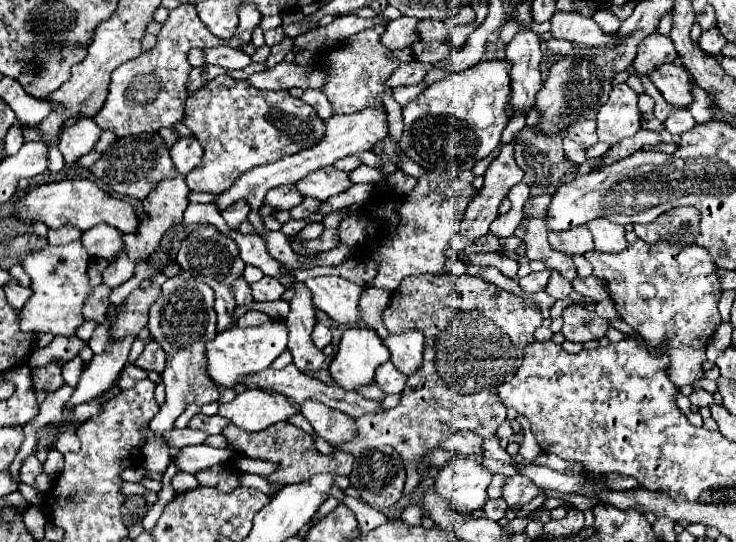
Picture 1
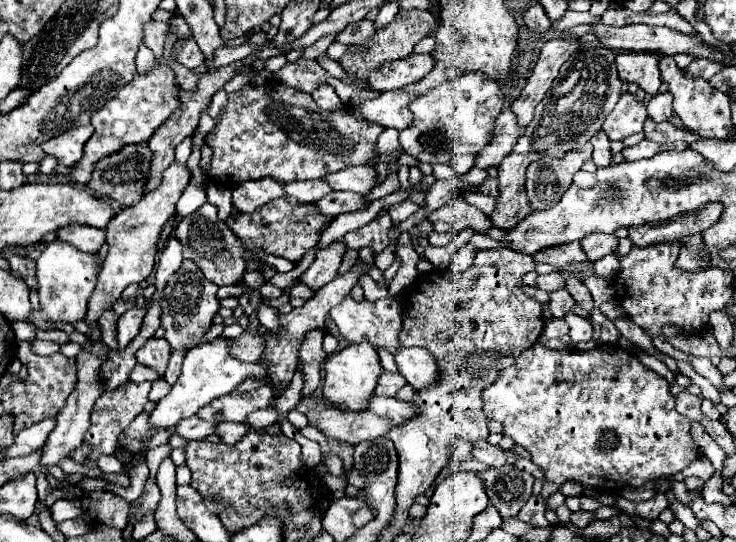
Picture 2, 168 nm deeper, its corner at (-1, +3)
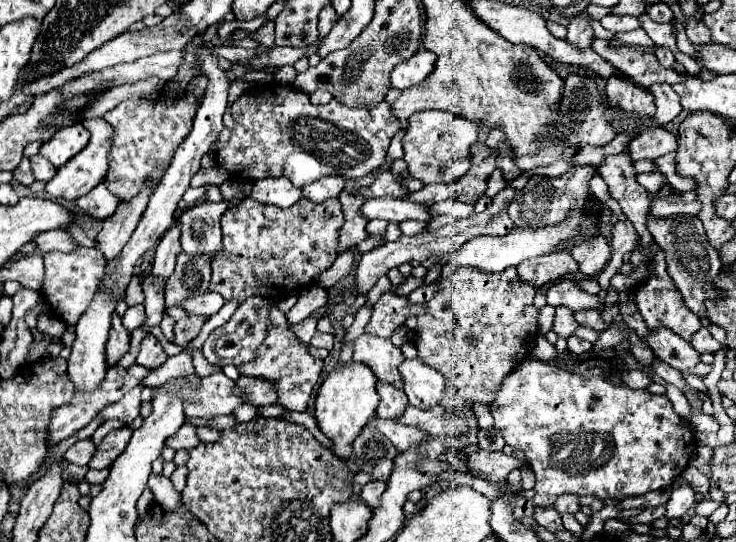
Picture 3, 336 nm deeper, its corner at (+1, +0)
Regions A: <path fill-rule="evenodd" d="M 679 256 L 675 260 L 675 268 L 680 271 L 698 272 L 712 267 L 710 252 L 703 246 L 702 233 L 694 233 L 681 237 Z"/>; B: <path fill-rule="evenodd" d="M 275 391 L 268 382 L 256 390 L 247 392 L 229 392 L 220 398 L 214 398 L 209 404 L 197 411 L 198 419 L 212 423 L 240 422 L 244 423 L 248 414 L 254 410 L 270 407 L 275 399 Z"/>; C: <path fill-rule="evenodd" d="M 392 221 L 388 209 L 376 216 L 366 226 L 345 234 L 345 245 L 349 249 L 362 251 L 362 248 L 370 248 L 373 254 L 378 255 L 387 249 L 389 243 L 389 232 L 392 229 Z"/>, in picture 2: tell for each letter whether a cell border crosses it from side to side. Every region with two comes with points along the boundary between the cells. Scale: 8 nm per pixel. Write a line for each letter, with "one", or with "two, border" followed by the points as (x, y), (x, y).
A: one
B: one
C: one

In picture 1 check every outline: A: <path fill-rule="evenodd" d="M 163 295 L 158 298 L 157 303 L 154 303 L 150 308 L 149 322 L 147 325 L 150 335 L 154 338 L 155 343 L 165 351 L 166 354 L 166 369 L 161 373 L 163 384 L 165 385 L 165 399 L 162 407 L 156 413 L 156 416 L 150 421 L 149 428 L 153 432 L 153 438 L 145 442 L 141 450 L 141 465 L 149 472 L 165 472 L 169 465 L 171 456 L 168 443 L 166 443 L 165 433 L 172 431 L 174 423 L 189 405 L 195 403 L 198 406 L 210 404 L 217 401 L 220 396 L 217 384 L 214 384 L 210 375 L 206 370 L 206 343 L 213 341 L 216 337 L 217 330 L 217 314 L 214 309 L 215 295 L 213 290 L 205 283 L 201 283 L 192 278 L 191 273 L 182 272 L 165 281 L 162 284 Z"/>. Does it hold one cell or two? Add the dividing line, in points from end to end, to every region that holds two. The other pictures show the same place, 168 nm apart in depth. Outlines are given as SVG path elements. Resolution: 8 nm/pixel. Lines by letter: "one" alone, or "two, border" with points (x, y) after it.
A: one

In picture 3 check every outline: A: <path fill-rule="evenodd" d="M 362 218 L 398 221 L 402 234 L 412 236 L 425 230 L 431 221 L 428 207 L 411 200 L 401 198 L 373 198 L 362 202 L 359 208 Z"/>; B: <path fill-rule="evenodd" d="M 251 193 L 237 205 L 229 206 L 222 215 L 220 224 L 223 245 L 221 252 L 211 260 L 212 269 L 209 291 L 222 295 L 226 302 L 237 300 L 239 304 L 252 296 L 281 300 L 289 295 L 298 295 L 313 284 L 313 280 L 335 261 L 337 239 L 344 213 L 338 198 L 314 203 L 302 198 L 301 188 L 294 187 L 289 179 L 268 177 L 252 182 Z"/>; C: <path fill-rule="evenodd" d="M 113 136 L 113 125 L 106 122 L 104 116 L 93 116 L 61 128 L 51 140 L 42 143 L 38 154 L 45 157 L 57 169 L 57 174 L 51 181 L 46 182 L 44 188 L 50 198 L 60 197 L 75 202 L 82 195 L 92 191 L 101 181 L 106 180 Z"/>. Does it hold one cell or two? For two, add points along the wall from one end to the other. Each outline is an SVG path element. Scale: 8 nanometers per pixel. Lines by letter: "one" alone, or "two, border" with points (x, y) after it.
A: two, border (399, 222), (411, 218), (423, 220), (426, 223)
B: two, border (248, 195), (258, 202), (269, 203), (283, 208), (292, 205), (301, 198)
C: two, border (80, 121), (89, 133), (87, 144), (73, 158), (57, 169)

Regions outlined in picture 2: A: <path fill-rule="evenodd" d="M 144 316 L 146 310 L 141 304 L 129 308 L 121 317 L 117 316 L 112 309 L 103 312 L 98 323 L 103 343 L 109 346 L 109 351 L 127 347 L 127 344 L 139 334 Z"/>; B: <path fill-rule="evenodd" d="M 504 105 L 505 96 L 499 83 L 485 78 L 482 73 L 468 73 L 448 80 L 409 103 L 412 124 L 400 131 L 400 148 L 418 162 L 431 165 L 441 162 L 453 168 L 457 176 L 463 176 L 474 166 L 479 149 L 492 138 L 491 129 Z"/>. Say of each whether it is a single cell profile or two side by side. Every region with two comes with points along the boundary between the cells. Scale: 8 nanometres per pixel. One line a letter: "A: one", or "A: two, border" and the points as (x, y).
A: two, border (120, 317), (116, 321), (118, 348)
B: one

